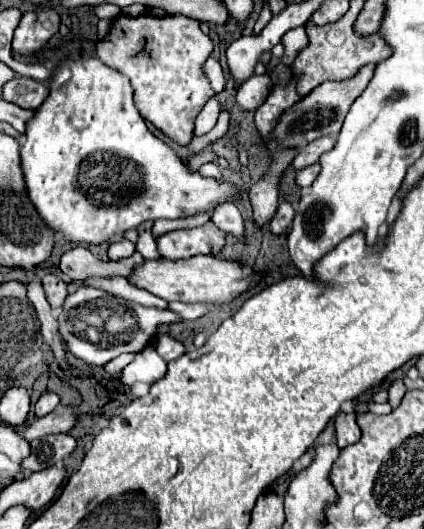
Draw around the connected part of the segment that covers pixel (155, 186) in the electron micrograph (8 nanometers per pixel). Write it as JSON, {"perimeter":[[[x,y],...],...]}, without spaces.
{"perimeter":[[[83,53],[79,59],[63,59],[51,75],[47,87],[49,95],[37,107],[25,131],[21,165],[29,199],[35,209],[49,227],[63,233],[69,241],[99,245],[109,237],[135,229],[149,219],[189,217],[199,211],[213,211],[219,203],[241,199],[241,191],[231,183],[189,173],[185,161],[147,129],[147,123],[133,103],[133,87],[129,79],[101,63],[95,55]]]}

